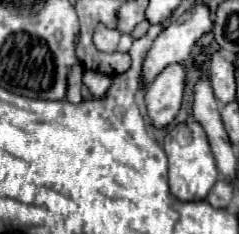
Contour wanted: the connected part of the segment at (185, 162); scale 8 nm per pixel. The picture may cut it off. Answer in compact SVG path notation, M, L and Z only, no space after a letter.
M193 118L177 124L163 140L163 148L169 160L169 188L171 194L177 200L189 202L189 200L205 200L211 186L215 184L215 180L219 178L219 170L215 166L215 158L213 152L209 148L207 136L201 128L201 124L197 124Z

